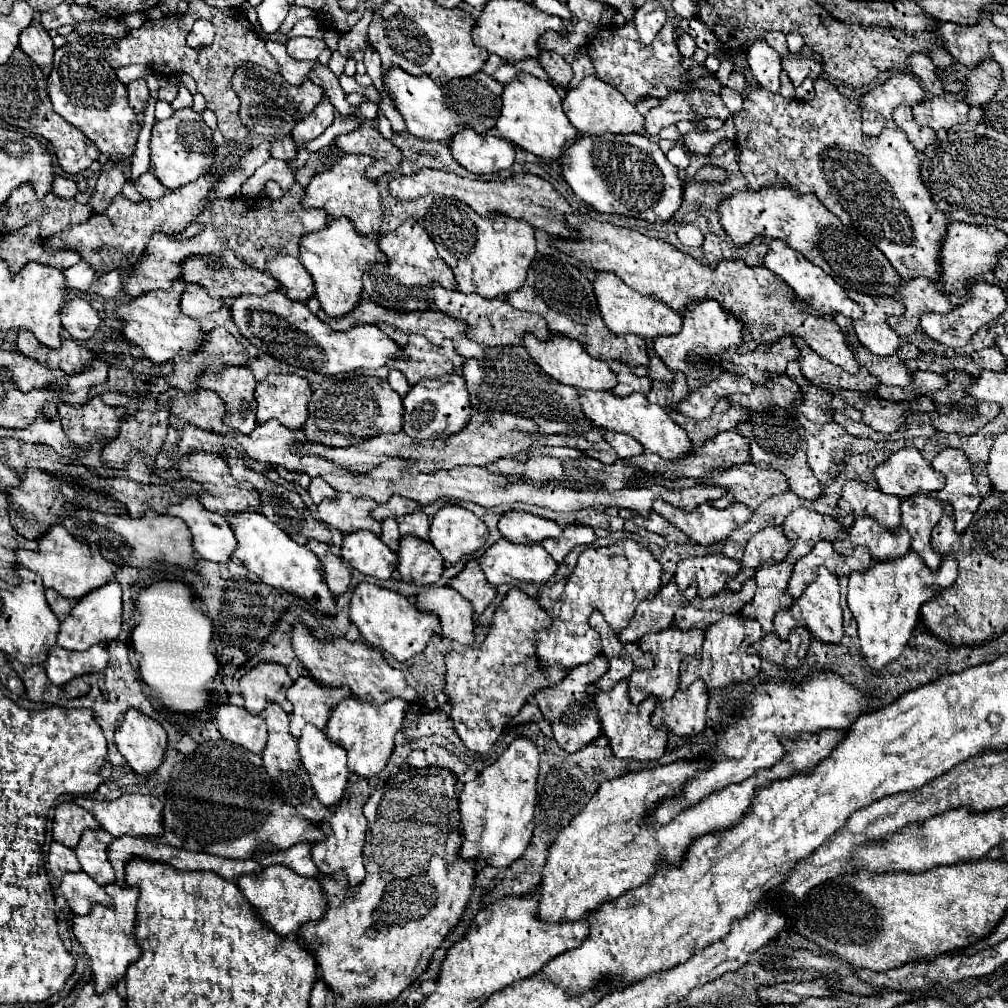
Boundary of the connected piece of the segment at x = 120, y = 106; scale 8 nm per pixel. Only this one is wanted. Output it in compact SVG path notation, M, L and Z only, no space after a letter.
M65 43L63 47L55 49L47 93L55 113L91 139L113 163L121 163L133 155L141 123L135 111L129 107L125 85L117 79L115 69L105 63L99 49L77 43Z

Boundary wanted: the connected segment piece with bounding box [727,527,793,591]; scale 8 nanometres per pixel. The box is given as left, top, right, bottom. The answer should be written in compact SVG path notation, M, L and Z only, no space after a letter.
M765 527L761 529L745 547L743 559L741 559L741 571L733 581L729 581L729 591L739 591L745 581L749 581L757 567L763 567L765 563L781 563L787 559L789 549L793 547L793 541L789 541L779 527Z

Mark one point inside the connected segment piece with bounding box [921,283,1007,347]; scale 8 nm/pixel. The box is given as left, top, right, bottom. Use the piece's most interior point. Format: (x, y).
(955, 329)

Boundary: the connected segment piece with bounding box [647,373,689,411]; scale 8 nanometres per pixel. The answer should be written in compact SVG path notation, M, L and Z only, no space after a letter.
M675 373L675 381L673 383L661 383L661 381L653 381L651 393L649 393L649 401L651 403L659 403L659 407L667 407L667 411L673 411L673 403L681 403L681 399L685 399L685 395L689 395L689 385L685 381L683 373Z

